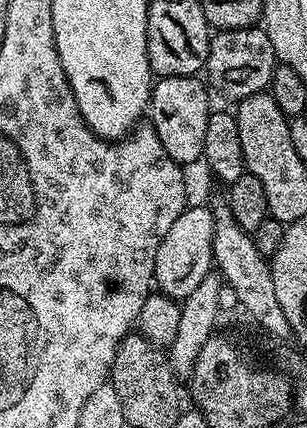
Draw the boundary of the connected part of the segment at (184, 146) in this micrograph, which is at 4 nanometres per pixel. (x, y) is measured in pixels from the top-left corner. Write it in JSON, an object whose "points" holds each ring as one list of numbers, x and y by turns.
{"points":[[164,76,155,79,150,89,149,123,156,130,164,150,168,150,168,158,181,165,203,156,204,134,208,134,211,93,206,92,207,85,200,81,198,76]]}

